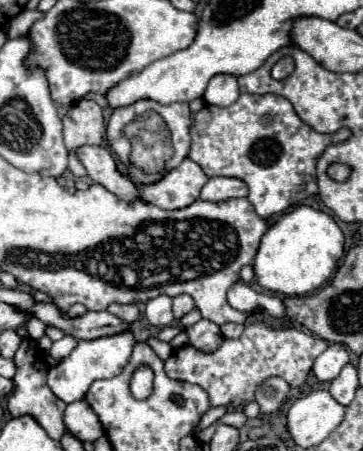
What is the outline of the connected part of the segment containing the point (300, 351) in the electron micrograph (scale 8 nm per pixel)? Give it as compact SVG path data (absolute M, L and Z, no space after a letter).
M256 320L254 324L246 324L240 338L222 338L222 344L212 352L202 352L190 344L174 348L172 356L164 362L164 370L166 370L168 378L172 378L172 380L184 380L184 382L192 382L192 384L202 386L210 394L210 406L238 408L238 406L246 406L248 402L254 402L256 388L270 376L284 378L292 388L298 388L300 384L304 384L314 360L326 350L326 346L328 344L322 338L316 338L312 334L304 334L294 326L272 328L272 326L266 326L264 322Z

